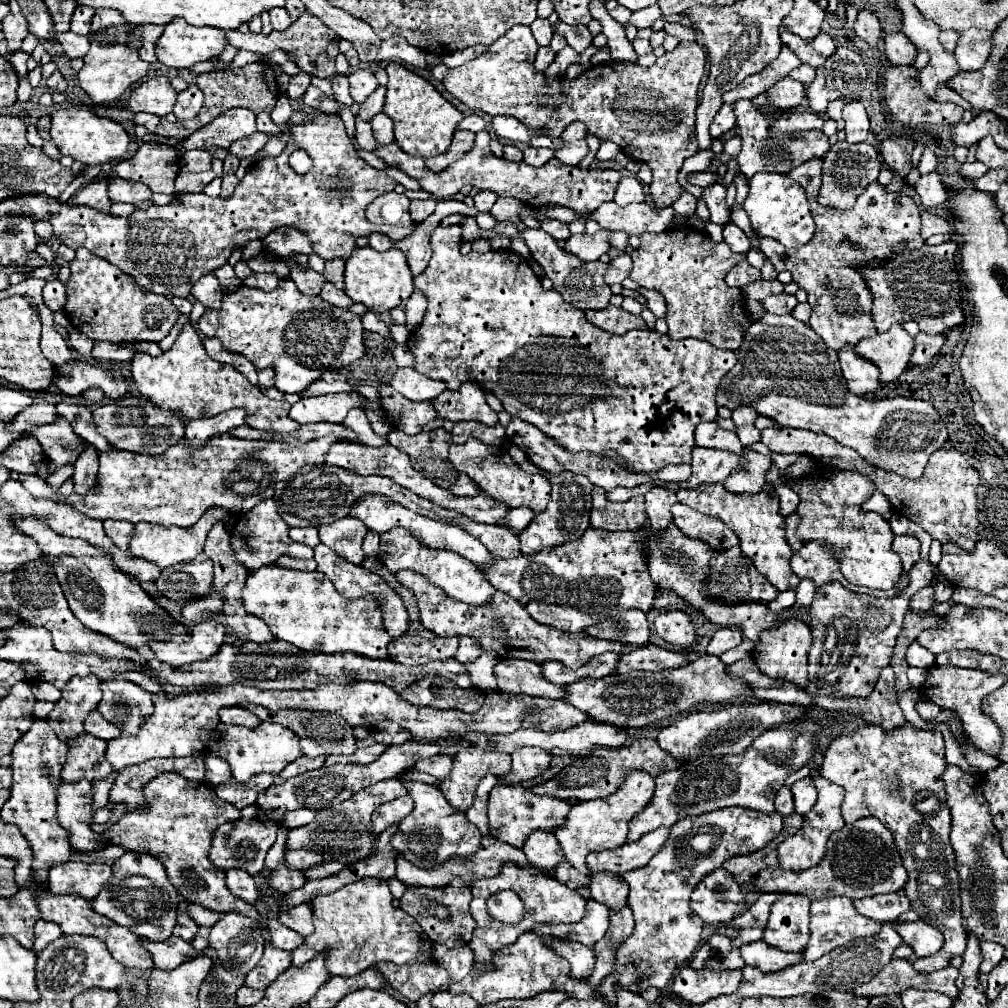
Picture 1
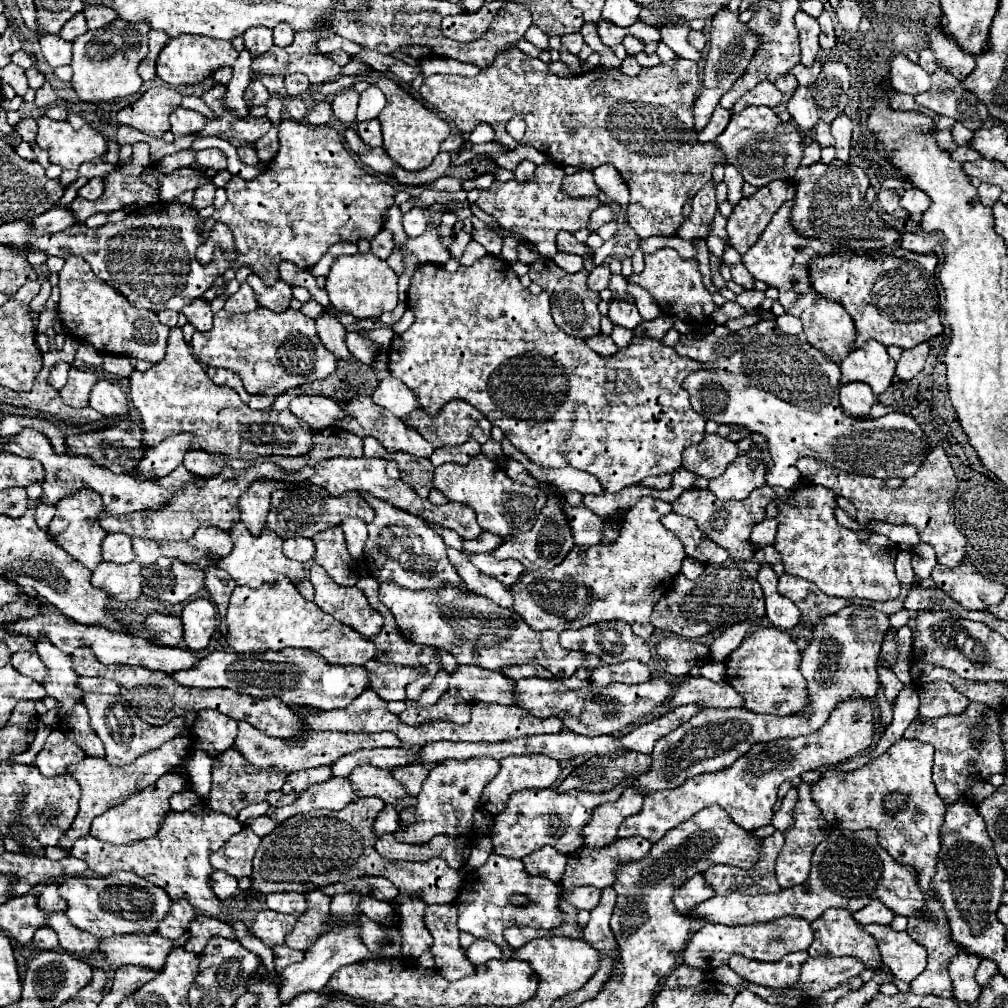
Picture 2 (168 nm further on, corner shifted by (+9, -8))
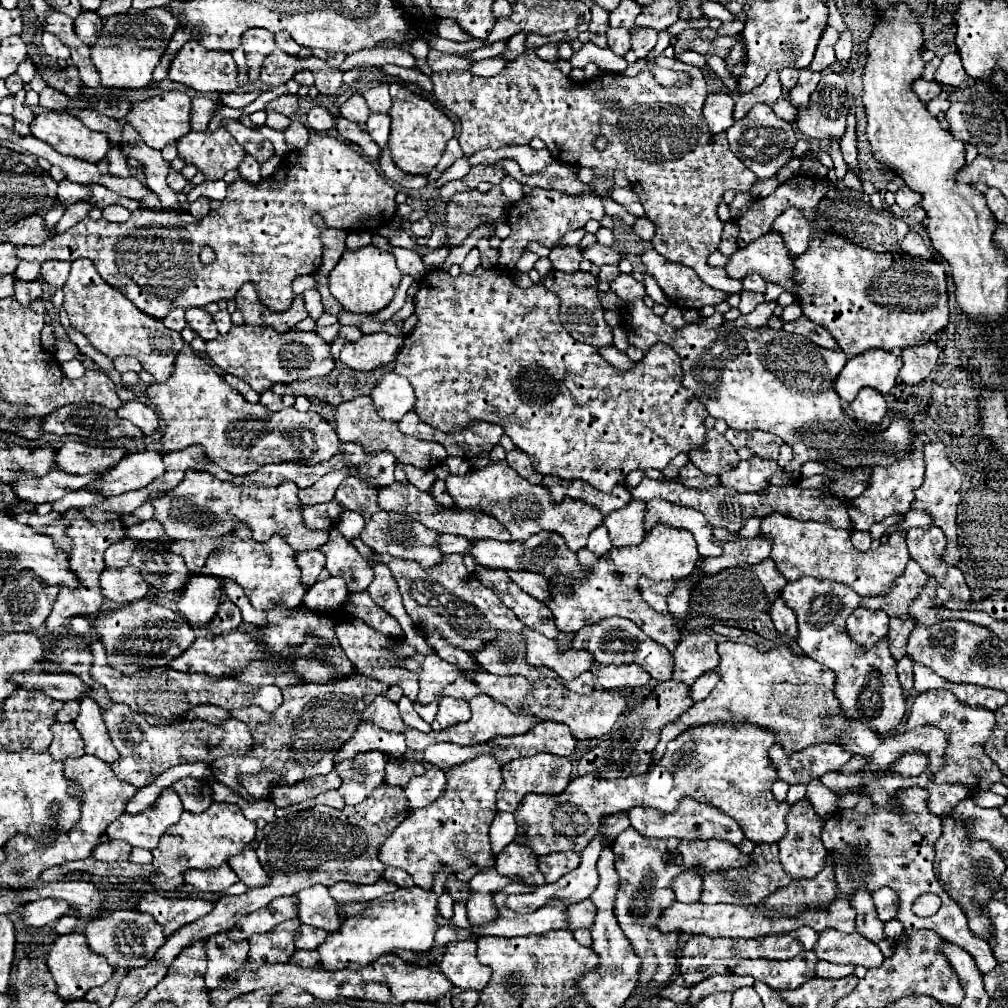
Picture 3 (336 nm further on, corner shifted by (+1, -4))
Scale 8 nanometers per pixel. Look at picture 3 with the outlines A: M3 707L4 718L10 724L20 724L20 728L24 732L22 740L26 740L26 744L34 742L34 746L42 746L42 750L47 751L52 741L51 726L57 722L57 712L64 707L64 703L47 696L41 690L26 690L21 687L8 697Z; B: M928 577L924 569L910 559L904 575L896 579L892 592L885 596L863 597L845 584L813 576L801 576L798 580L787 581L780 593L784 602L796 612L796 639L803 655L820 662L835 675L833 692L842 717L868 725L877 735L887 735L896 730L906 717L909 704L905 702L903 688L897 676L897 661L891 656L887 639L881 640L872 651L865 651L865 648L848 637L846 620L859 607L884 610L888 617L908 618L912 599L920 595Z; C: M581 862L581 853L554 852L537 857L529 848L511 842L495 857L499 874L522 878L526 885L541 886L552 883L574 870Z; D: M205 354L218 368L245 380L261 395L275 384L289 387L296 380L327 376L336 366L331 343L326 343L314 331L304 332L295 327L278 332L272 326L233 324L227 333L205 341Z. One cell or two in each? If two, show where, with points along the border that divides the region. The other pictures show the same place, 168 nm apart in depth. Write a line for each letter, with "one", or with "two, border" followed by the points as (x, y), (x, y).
A: one
B: one
C: two, border (538, 857), (536, 867), (545, 882)
D: one

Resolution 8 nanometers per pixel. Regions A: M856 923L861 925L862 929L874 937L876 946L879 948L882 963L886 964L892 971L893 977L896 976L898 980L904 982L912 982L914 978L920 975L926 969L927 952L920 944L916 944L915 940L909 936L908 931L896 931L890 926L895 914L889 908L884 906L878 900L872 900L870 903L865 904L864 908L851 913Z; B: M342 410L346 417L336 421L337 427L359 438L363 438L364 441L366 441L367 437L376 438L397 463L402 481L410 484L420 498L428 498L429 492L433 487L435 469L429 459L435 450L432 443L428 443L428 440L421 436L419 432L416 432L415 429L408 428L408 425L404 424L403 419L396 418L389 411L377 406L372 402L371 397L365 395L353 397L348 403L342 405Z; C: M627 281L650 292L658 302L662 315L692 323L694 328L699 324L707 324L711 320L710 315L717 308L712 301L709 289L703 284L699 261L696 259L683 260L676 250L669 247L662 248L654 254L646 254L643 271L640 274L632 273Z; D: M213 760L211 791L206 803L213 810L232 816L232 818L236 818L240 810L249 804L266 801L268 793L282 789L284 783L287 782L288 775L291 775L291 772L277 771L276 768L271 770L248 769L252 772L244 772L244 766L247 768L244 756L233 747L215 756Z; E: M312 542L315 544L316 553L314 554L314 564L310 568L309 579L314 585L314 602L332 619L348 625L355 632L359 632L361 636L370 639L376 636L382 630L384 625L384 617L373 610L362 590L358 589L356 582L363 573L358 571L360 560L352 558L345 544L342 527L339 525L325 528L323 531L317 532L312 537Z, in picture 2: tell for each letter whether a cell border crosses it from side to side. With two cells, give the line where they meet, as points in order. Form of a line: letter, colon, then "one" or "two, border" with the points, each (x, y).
A: two, border (861, 925), (870, 923), (889, 925)
B: two, border (390, 455), (395, 451), (404, 451), (417, 457), (426, 457), (428, 459)
C: one
D: one
E: two, border (315, 563), (337, 585), (354, 587)

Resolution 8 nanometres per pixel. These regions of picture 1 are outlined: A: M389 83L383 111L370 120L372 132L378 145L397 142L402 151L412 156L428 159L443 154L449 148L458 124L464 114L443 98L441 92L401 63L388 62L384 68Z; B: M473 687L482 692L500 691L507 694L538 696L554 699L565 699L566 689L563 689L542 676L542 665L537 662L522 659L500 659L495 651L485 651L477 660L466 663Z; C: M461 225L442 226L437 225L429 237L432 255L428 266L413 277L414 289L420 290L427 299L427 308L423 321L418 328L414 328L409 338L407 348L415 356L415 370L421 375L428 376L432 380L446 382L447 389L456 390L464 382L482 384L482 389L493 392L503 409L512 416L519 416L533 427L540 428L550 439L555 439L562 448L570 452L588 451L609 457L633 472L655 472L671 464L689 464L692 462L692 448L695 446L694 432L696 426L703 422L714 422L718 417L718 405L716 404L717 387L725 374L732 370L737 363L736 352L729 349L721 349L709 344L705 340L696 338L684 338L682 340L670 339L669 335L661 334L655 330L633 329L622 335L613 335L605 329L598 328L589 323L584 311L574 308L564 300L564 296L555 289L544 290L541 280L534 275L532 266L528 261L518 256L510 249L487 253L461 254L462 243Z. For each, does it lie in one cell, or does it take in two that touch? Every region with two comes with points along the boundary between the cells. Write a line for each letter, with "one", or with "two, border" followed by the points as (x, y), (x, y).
A: two, border (382, 111), (393, 122), (394, 139), (396, 141)
B: two, border (499, 658), (493, 669), (498, 690)
C: one

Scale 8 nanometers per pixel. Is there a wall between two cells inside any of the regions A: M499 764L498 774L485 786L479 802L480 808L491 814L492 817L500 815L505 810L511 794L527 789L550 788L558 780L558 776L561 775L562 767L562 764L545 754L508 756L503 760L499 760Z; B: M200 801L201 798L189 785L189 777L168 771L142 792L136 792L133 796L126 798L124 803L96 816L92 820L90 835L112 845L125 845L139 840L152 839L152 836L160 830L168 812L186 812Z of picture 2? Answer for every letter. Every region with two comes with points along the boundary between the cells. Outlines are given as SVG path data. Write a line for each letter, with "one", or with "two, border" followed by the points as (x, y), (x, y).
A: one
B: two, border (189, 786), (178, 791), (169, 799), (171, 810)

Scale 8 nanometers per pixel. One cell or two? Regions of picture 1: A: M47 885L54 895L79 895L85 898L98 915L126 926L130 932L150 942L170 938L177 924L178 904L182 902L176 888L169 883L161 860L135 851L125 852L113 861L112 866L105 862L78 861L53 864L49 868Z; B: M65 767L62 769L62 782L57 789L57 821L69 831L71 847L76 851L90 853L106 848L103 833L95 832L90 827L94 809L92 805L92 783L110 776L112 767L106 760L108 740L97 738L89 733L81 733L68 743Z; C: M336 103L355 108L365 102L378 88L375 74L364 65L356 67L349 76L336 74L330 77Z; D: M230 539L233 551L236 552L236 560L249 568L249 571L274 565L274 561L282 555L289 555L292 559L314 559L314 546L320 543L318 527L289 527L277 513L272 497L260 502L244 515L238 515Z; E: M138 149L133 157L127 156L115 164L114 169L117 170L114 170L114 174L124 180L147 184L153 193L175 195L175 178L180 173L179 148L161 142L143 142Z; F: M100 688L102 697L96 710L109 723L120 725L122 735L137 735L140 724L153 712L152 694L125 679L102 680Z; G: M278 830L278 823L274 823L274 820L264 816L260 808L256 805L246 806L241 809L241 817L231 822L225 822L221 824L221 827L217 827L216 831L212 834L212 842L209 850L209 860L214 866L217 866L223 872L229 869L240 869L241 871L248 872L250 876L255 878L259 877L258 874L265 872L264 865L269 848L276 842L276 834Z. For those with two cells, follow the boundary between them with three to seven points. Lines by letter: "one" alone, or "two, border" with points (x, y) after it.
A: two, border (112, 866), (112, 873), (100, 891), (89, 900)
B: two, border (62, 782), (73, 783), (77, 780), (86, 779), (91, 783)
C: two, border (348, 76), (348, 92), (355, 105)
D: two, border (290, 527), (287, 532), (292, 539), (306, 543), (313, 548)
E: one
F: one
G: one

